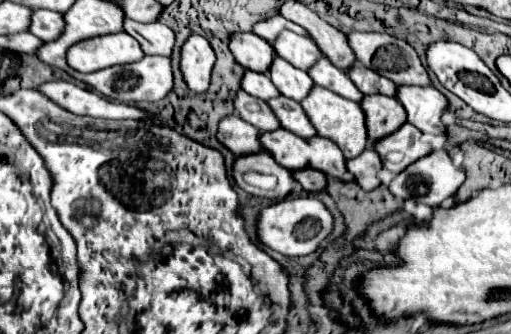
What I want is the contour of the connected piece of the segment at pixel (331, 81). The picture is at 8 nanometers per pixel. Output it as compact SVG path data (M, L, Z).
M319 58L319 62L315 62L315 66L307 74L317 86L323 86L343 98L349 98L353 102L361 102L363 98L363 94L355 88L355 84L349 80L345 70L335 68L327 58Z

